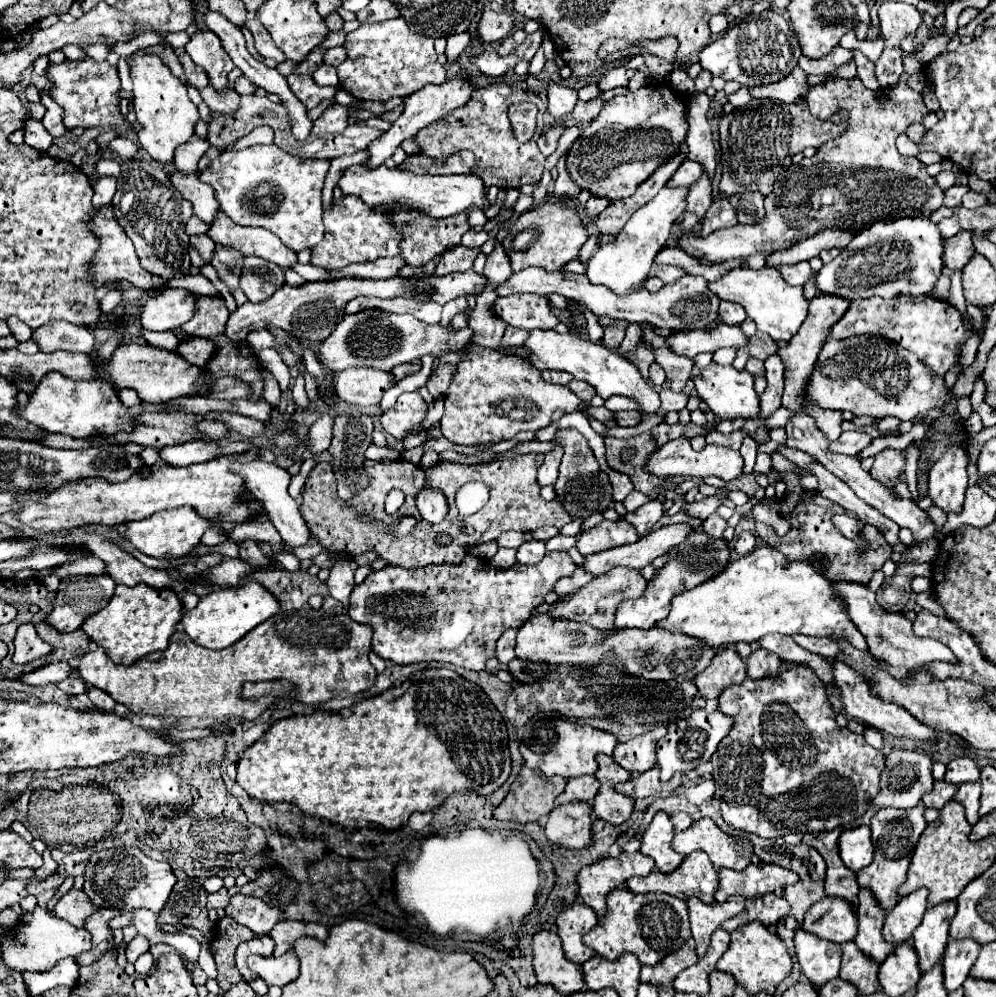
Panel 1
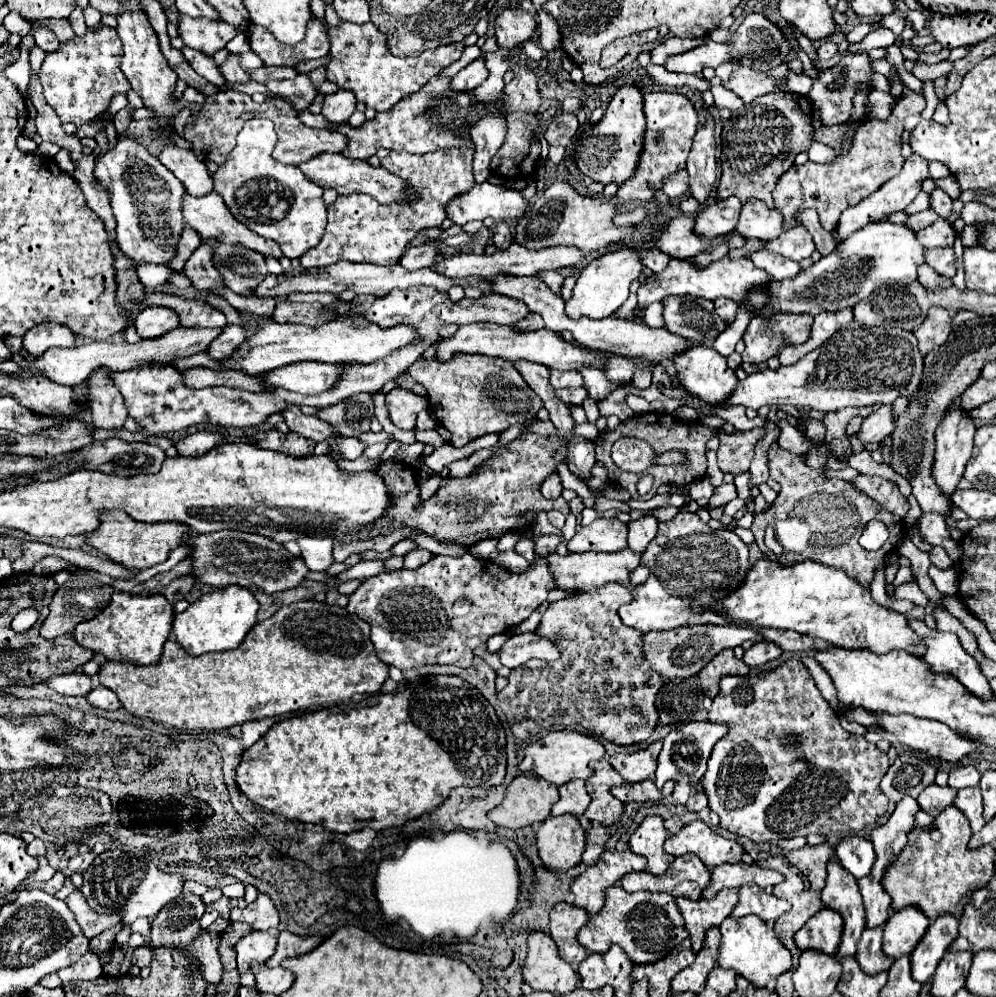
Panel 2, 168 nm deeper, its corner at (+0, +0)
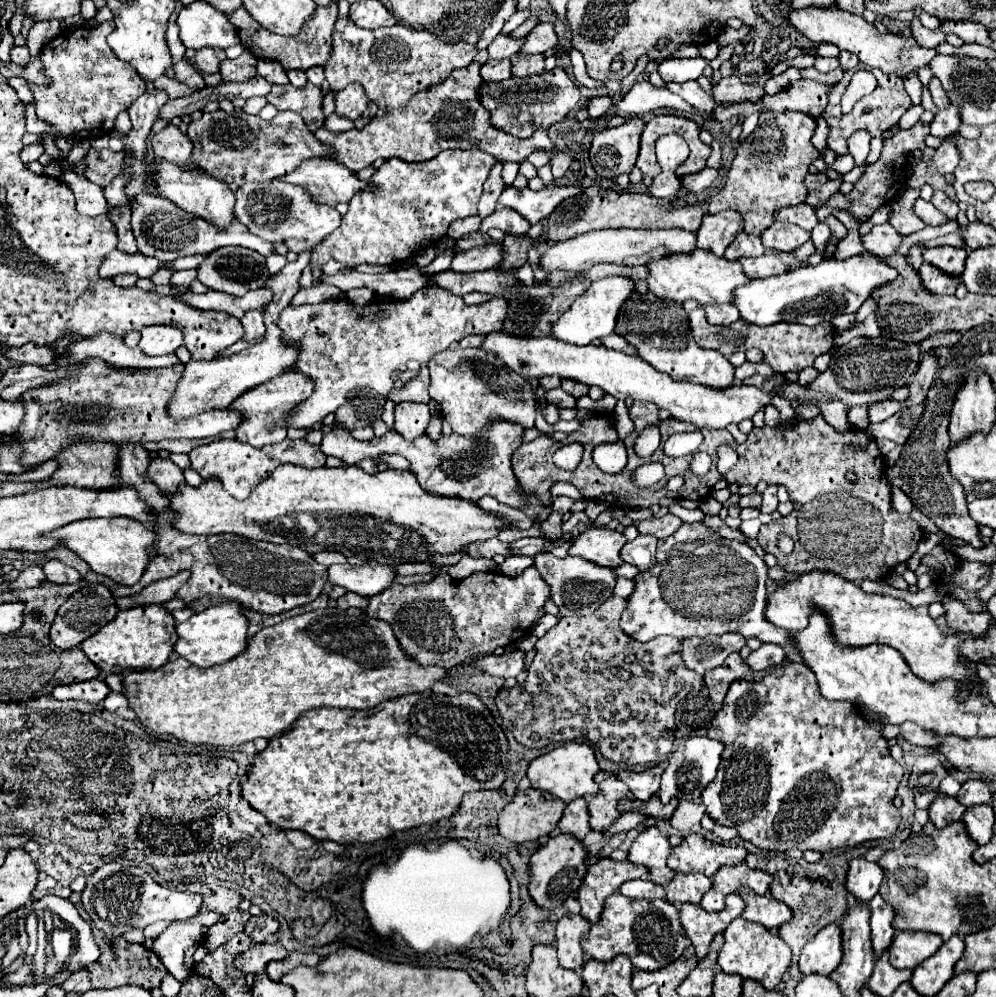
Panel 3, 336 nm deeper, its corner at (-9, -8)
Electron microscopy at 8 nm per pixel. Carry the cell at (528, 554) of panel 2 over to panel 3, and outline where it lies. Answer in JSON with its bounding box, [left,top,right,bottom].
[498,556,534,576]

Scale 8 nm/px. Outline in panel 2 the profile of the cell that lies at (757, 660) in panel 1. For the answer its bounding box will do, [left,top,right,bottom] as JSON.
[743,642,781,668]

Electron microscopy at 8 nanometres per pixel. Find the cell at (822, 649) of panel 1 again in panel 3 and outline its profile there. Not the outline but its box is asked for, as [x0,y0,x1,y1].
[620,524,794,646]

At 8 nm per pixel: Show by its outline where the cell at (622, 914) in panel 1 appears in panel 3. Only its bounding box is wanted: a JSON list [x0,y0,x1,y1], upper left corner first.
[582,894,690,970]

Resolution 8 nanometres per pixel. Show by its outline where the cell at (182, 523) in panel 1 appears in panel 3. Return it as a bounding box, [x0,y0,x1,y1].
[52,518,154,586]

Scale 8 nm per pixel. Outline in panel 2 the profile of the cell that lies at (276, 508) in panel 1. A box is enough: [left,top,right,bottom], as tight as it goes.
[297,536,333,570]

